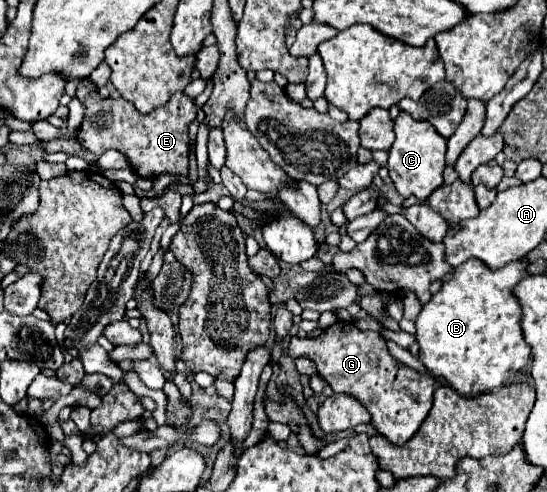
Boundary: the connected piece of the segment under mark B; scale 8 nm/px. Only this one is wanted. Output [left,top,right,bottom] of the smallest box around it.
[414,259,530,397]

